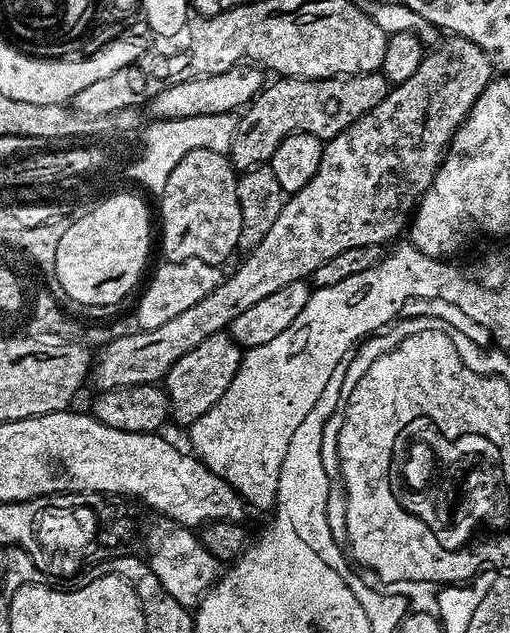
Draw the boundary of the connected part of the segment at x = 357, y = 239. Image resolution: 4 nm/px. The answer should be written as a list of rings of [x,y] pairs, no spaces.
[[[460,35],[444,39],[447,39],[444,43],[436,42],[424,54],[417,71],[408,80],[394,84],[388,90],[381,105],[373,105],[369,113],[357,117],[357,121],[324,142],[321,165],[317,165],[313,181],[309,181],[305,189],[294,192],[284,202],[269,233],[265,233],[259,244],[246,252],[247,260],[228,279],[226,276],[219,282],[217,289],[197,301],[197,305],[189,305],[185,313],[177,313],[177,317],[165,321],[165,325],[157,325],[157,329],[148,331],[132,330],[98,352],[93,363],[93,383],[95,379],[99,391],[132,387],[138,383],[159,383],[173,364],[181,361],[181,357],[193,349],[193,345],[201,345],[201,341],[210,335],[226,332],[237,316],[257,305],[257,301],[269,297],[269,293],[277,293],[277,289],[298,279],[314,276],[318,267],[337,257],[337,253],[345,253],[345,249],[353,249],[357,245],[383,245],[386,239],[395,241],[402,236],[399,235],[402,231],[404,234],[420,199],[443,164],[443,156],[447,153],[455,130],[466,121],[477,97],[481,97],[493,78],[491,58],[480,47],[473,45],[473,41]]]

